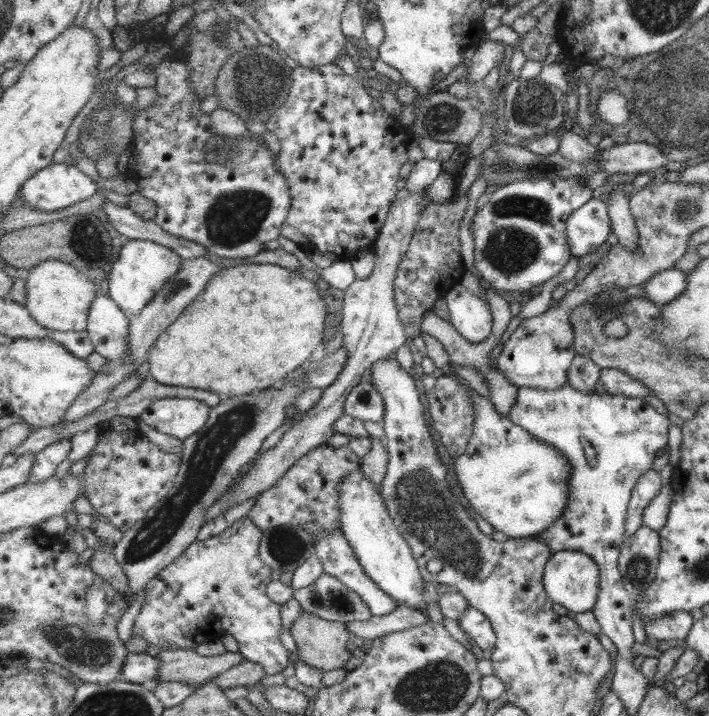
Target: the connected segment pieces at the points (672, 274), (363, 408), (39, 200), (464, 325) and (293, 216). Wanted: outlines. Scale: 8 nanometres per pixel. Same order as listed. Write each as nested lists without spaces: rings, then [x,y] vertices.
[[[671,268],[651,275],[642,287],[649,303],[661,305],[677,298],[684,291],[686,282],[686,273]]]
[[[360,383],[348,396],[344,413],[363,421],[383,421],[385,401],[375,385]]]
[[[53,163],[45,170],[37,172],[37,175],[19,191],[18,196],[24,199],[28,204],[26,206],[45,212],[57,212],[97,195],[99,192],[97,188],[97,182],[93,182],[93,178],[84,174],[77,165]]]
[[[461,283],[456,284],[445,299],[451,322],[467,341],[482,343],[490,338],[495,317],[490,305]]]
[[[335,63],[307,68],[294,65],[293,82],[283,104],[265,122],[266,128],[280,142],[278,153],[283,176],[290,185],[292,205],[282,226],[282,236],[296,242],[306,251],[333,252],[339,261],[353,260],[375,244],[382,232],[398,192],[399,174],[409,162],[407,148],[413,139],[408,127],[387,112],[359,79],[347,74]]]

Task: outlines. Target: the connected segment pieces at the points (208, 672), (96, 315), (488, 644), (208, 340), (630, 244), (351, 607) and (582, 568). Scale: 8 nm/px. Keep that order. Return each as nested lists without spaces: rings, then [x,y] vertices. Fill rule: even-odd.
[[[193,648],[161,651],[159,656],[158,680],[154,682],[186,682],[187,684],[204,684],[222,672],[247,662],[241,652],[227,651],[220,656],[201,656]]]
[[[99,292],[86,328],[96,352],[107,360],[124,361],[130,347],[129,322],[123,309],[109,295]]]
[[[469,607],[458,624],[470,636],[478,651],[492,649],[498,642],[492,622],[478,608]]]
[[[245,262],[227,270],[221,269],[207,290],[185,310],[185,314],[171,324],[151,347],[147,365],[150,375],[162,385],[202,389],[221,397],[235,397],[265,391],[280,384],[285,376],[301,368],[313,350],[323,344],[326,318],[329,312],[318,285],[304,278],[299,270],[278,264],[255,264]],[[251,292],[255,298],[243,302],[241,294]]]
[[[617,188],[609,195],[606,204],[610,232],[615,234],[617,242],[628,251],[636,249],[638,234],[633,217],[628,209],[628,194]]]
[[[323,573],[311,586],[294,589],[294,598],[300,603],[304,612],[310,612],[325,620],[335,622],[368,621],[372,617],[370,606],[347,585],[330,574]]]
[[[568,550],[554,552],[546,563],[542,580],[546,595],[567,611],[579,613],[592,610],[594,607],[599,590],[598,568],[594,559],[586,553]]]

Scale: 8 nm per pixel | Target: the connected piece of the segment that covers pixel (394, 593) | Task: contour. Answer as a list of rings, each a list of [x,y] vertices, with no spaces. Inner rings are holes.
[[[363,471],[350,472],[338,486],[339,500],[343,505],[341,520],[344,535],[357,552],[357,558],[365,572],[396,601],[419,608],[425,603],[425,580],[421,574],[417,559],[411,545],[395,527],[380,490],[363,474]]]

